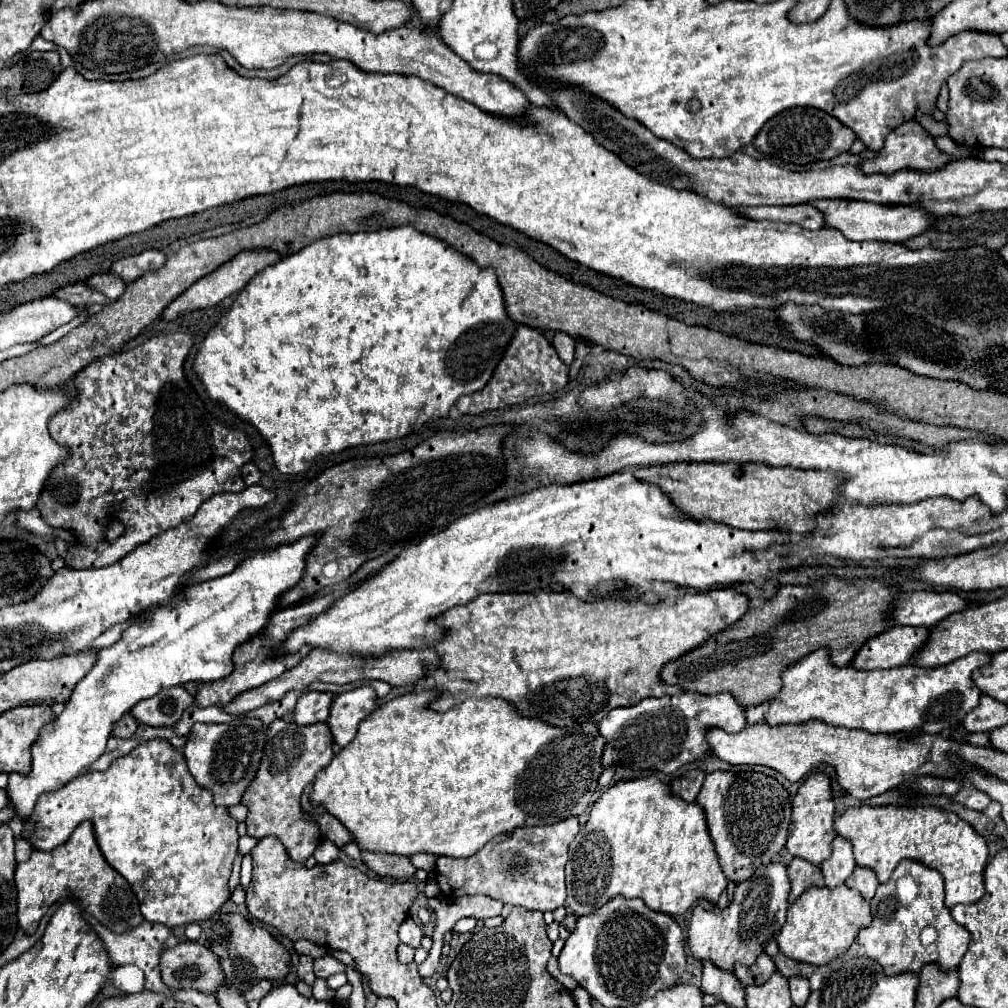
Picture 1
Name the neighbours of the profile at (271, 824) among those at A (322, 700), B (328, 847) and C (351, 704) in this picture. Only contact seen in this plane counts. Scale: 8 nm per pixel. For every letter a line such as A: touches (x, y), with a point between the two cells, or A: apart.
A: touches (306, 724)
B: touches (315, 846)
C: touches (330, 732)

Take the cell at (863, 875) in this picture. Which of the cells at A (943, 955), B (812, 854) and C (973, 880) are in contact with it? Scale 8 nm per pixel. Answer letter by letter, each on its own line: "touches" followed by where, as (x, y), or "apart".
A: touches (874, 893)
B: apart
C: touches (872, 870)

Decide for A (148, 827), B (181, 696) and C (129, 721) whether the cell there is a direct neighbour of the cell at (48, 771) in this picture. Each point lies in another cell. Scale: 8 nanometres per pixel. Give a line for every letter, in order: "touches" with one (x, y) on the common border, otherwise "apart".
A: touches (53, 790)
B: touches (155, 694)
C: touches (118, 721)

